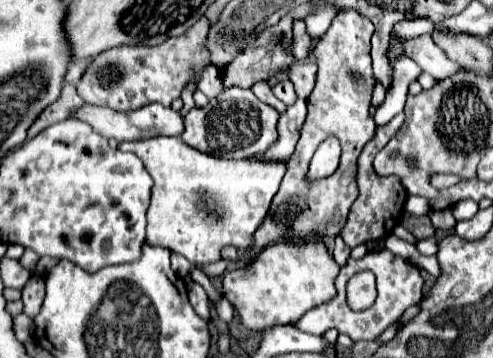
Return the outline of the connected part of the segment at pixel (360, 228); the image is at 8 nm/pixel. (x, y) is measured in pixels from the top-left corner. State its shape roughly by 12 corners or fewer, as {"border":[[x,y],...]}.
{"border":[[404,124],[376,130],[358,158],[360,196],[340,236],[350,248],[386,238],[400,222],[406,190],[378,176],[372,158]]}

